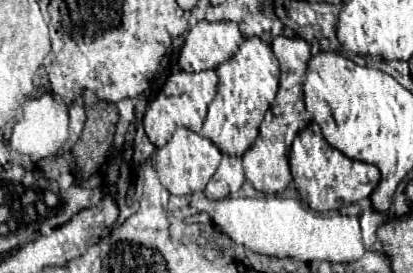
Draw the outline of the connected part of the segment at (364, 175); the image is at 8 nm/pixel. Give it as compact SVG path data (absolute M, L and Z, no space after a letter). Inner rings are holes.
M311 122L303 132L299 132L295 136L291 154L289 154L289 170L297 184L299 194L317 212L351 206L351 204L371 196L371 192L375 190L375 186L379 184L379 178L381 178L381 174L375 166L359 162L359 160L351 160L351 158L343 156L341 152L337 152L335 148L331 148L323 140L319 126L315 122Z

